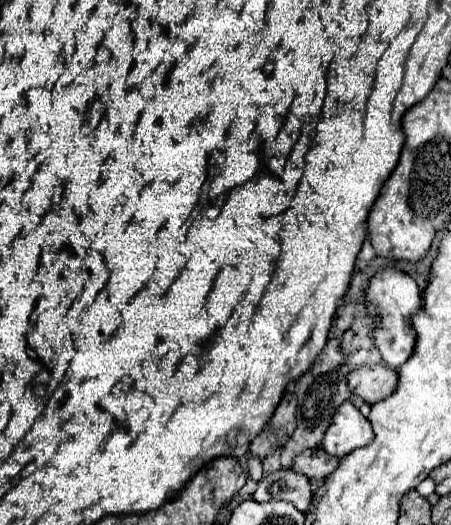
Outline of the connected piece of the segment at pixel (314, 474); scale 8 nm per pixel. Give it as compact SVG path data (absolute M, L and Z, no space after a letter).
M314 449L314 451L304 451L294 459L294 471L304 473L308 479L314 481L324 481L336 467L338 467L340 459L326 455L326 451L322 449Z

